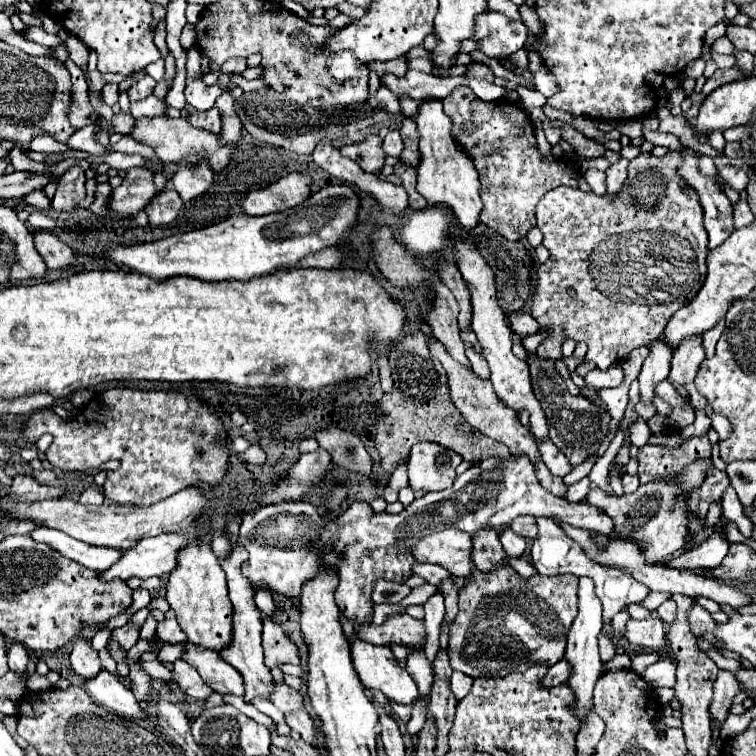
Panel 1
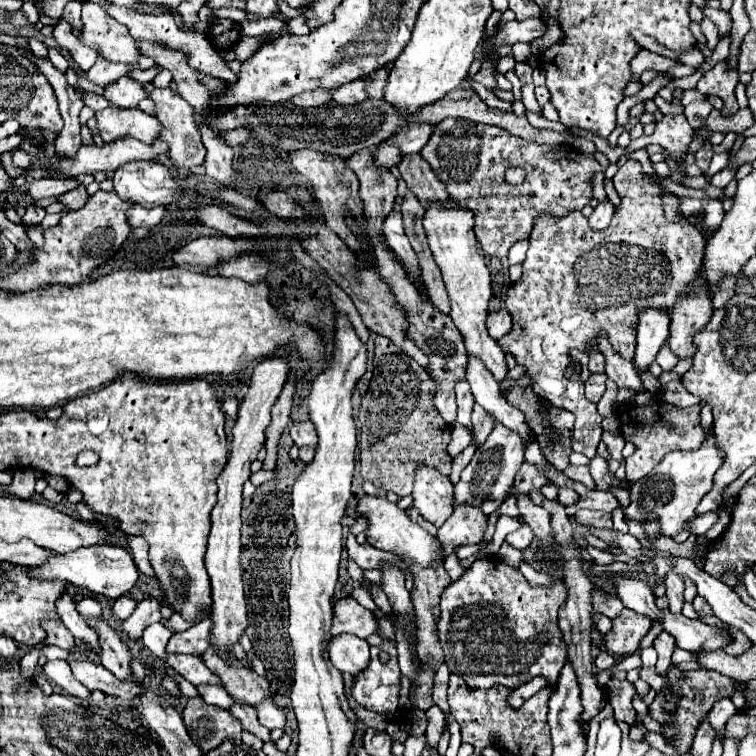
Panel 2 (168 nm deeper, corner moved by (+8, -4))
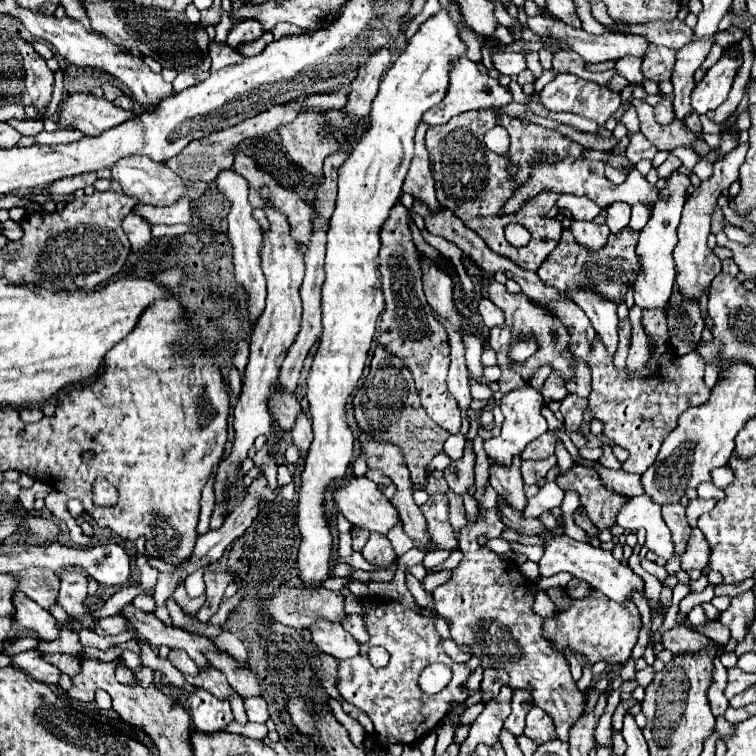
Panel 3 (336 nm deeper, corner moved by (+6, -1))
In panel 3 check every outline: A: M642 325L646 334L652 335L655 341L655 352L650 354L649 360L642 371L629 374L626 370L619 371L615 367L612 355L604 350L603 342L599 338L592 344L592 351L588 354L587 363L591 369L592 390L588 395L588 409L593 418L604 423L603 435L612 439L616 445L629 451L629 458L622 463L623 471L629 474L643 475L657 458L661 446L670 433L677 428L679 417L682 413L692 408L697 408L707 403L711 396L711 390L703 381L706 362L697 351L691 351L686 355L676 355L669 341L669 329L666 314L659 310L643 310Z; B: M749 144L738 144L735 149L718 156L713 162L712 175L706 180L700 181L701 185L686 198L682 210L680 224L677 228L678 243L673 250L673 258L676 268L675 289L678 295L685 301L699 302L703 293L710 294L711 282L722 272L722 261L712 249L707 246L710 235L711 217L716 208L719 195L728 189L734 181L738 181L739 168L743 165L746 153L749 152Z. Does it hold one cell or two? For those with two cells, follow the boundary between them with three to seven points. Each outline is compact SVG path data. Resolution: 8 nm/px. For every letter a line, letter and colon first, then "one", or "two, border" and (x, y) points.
A: one
B: one

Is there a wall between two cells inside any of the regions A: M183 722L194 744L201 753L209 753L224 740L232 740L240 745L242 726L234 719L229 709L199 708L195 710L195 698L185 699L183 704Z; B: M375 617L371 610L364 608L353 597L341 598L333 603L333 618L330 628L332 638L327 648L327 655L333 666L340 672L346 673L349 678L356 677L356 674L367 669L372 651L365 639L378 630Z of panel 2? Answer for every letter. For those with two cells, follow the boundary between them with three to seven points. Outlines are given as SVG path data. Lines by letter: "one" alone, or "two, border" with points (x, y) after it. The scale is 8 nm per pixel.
A: one
B: two, border (332, 636), (348, 632), (364, 639)

